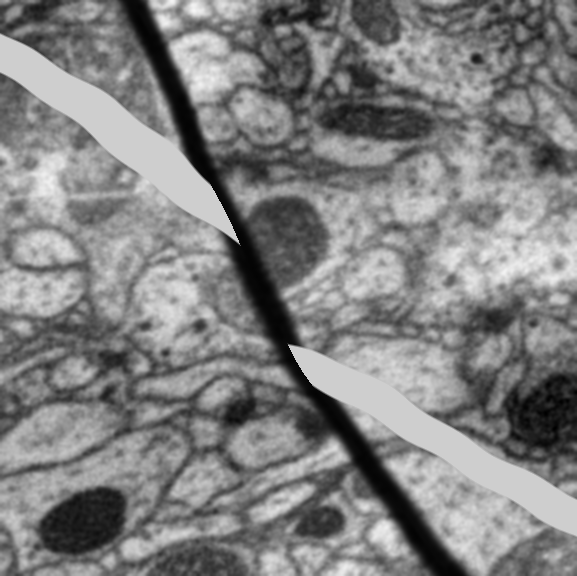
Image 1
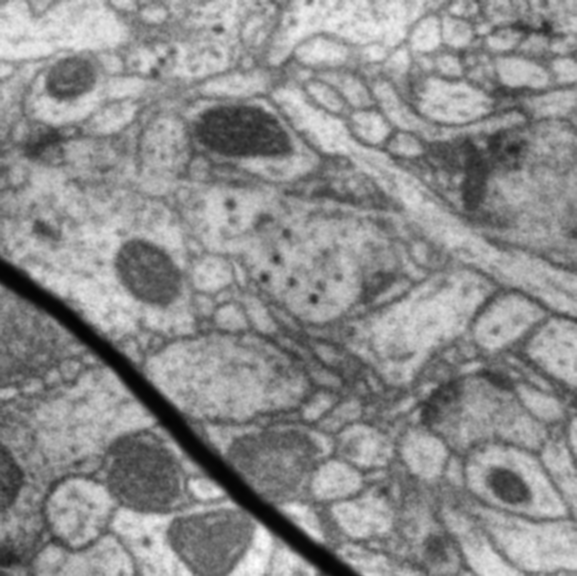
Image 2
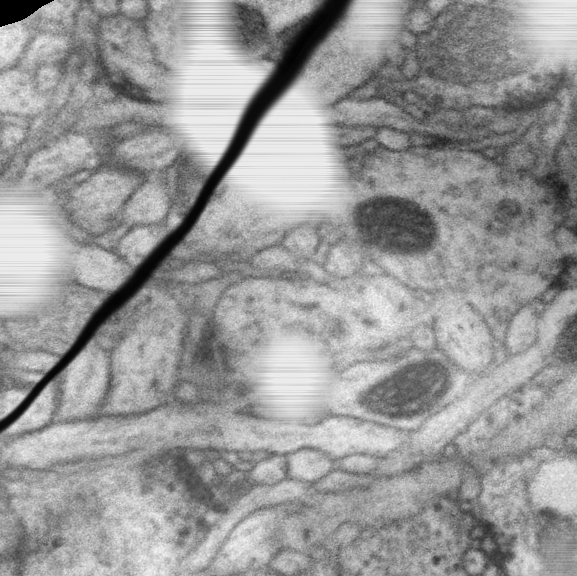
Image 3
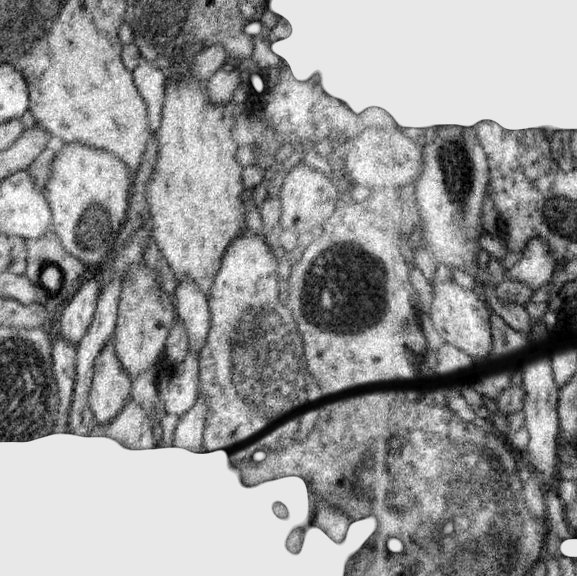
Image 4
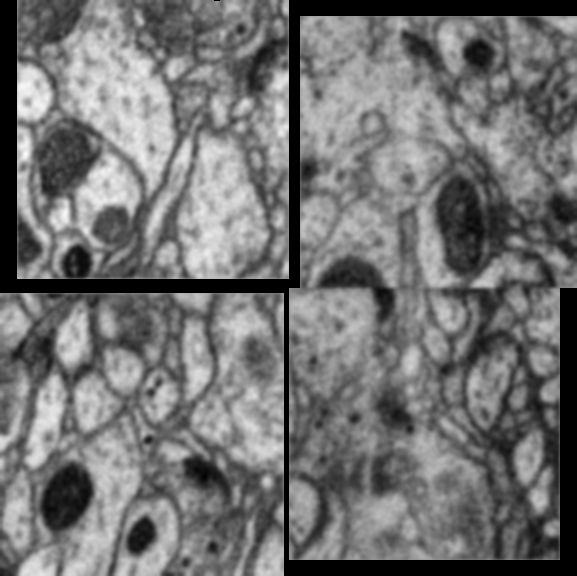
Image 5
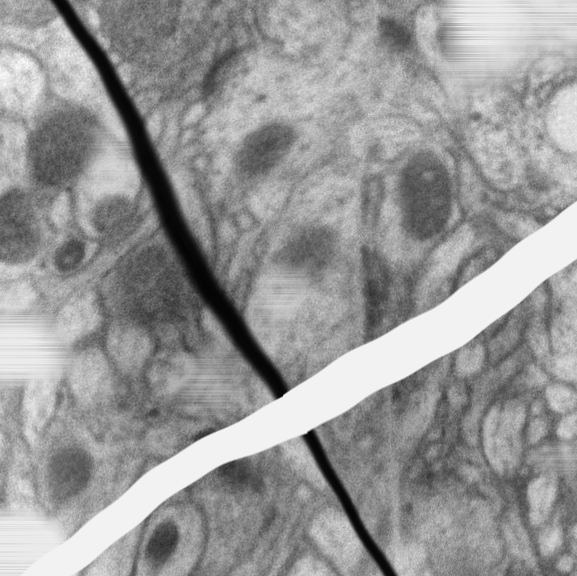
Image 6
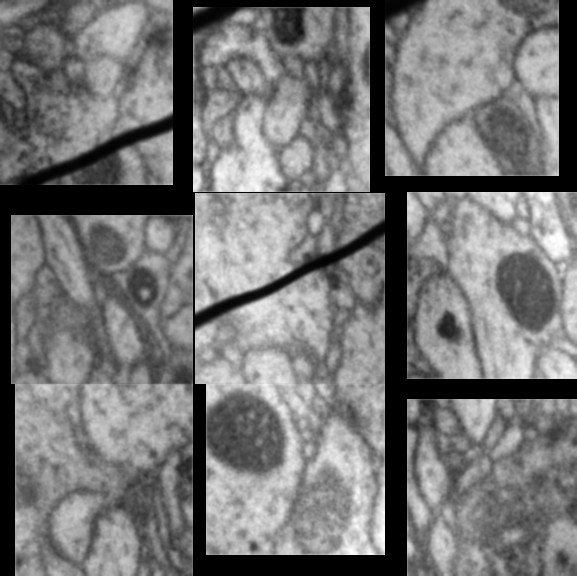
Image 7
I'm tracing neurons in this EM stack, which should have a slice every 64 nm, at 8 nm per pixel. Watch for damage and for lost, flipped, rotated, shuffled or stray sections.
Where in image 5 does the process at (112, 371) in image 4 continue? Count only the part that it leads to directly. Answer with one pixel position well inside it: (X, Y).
(94, 405)

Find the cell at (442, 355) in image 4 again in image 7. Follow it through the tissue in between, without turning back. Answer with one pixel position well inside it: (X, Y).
(294, 161)

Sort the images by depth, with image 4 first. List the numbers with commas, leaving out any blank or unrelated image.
4, 1, 7, 5, 6, 2, 3

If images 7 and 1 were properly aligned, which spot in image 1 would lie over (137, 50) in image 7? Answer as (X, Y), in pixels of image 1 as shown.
(535, 138)

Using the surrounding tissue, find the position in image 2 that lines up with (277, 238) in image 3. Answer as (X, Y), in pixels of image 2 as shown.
(251, 336)

